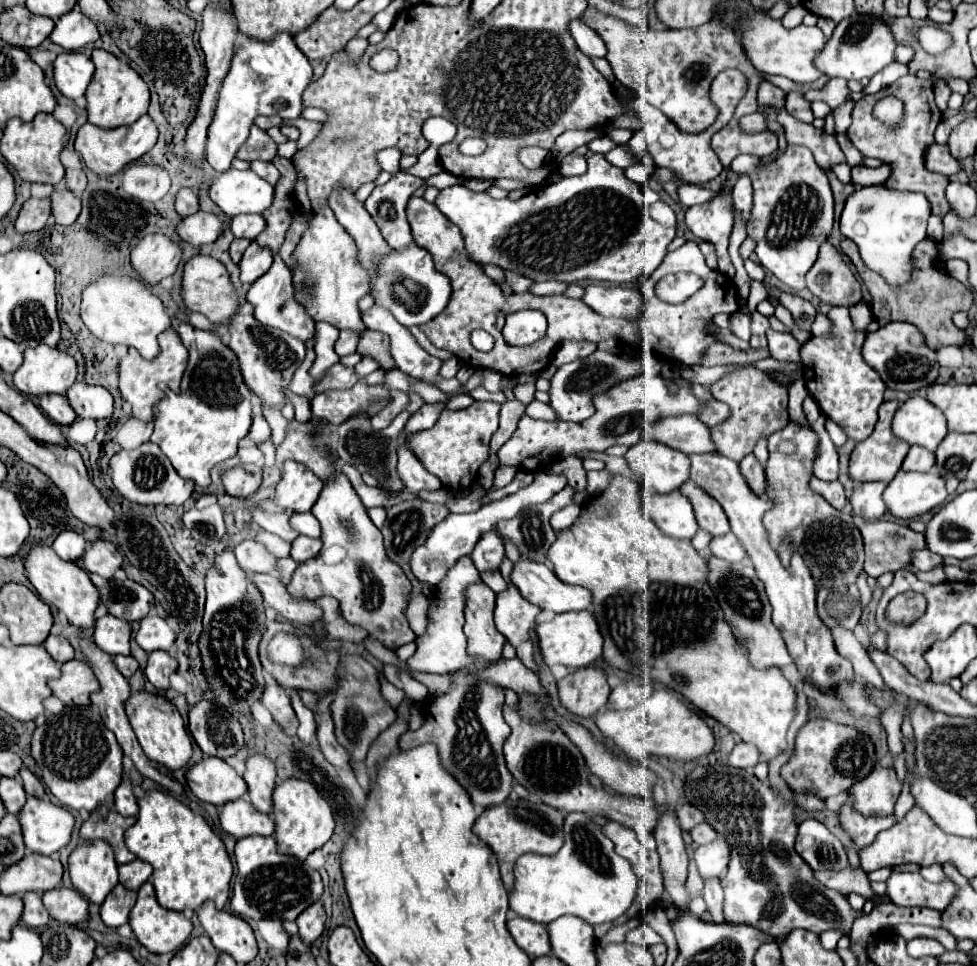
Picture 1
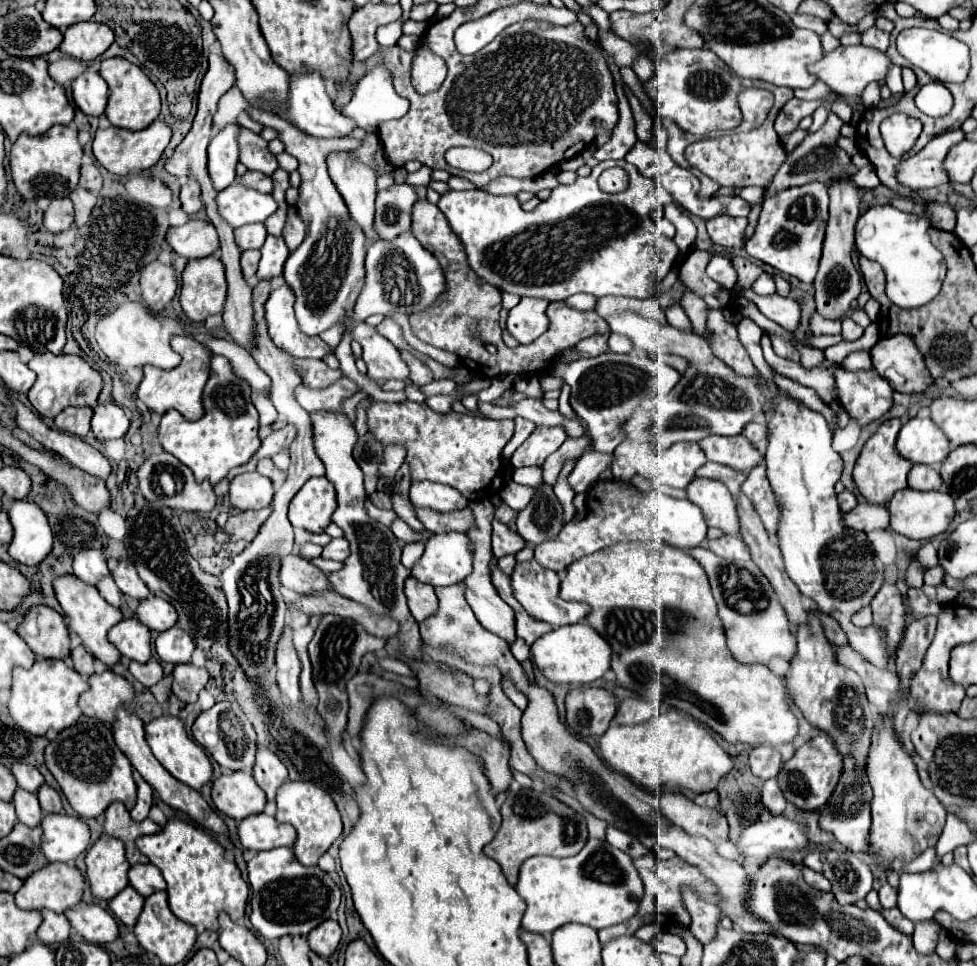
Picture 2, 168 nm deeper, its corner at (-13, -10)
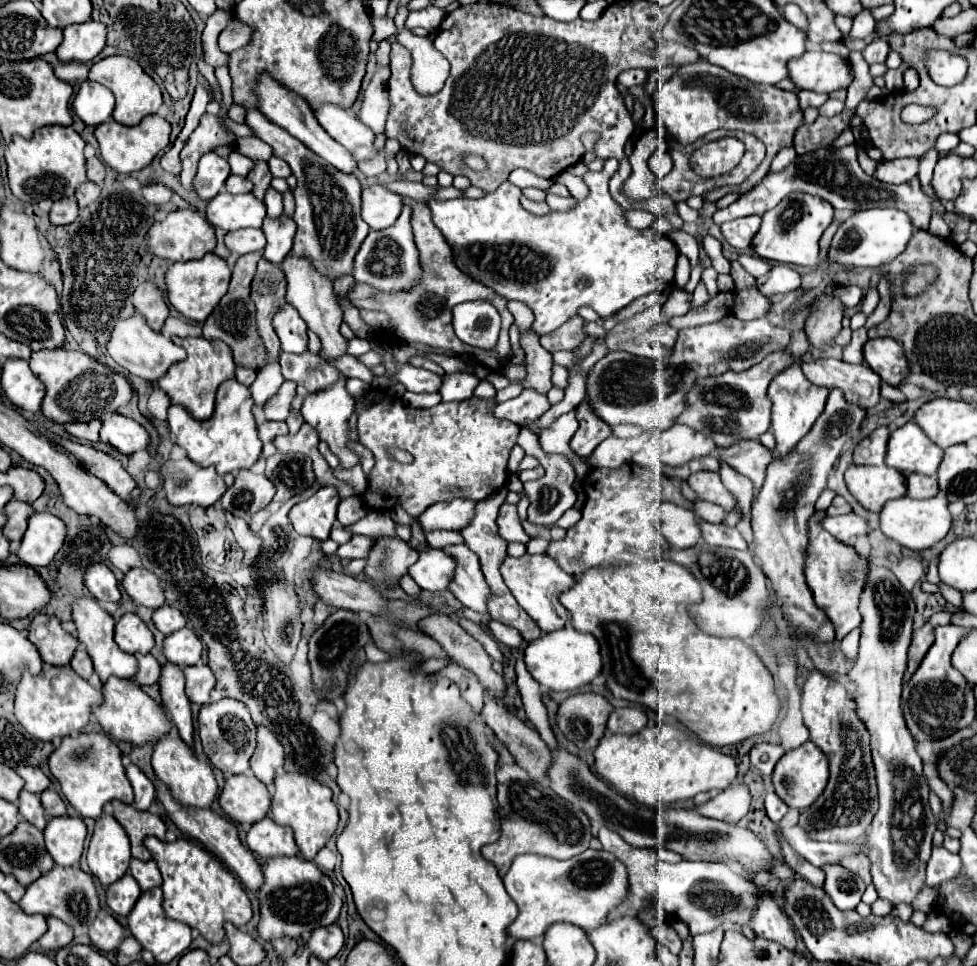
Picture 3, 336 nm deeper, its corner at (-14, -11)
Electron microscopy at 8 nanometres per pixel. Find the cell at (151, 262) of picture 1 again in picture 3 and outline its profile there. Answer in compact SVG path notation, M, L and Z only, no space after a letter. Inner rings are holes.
M142 282L134 294L132 294L132 300L134 300L134 308L138 314L142 314L150 328L160 332L164 320L168 318L168 306L164 302L164 294L162 290L152 284L152 282Z

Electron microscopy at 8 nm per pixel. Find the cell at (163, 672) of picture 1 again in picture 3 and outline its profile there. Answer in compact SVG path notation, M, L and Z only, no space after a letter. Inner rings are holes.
M186 666L184 668L186 676L186 696L190 702L204 704L208 702L210 690L214 688L214 674L208 666Z

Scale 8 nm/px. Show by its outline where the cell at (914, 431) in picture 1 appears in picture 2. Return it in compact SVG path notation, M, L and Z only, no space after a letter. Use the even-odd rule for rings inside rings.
M913 417L909 419L899 435L897 435L897 453L911 461L911 463L923 463L937 467L951 451L949 441L941 431L937 431L937 425L929 417Z

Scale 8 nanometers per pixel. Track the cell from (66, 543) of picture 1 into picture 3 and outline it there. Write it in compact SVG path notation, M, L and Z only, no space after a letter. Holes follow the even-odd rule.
M102 562L90 564L86 568L84 584L86 584L86 588L92 592L92 596L96 600L112 600L112 602L120 600L118 582L116 582L112 570L106 564L102 564Z

